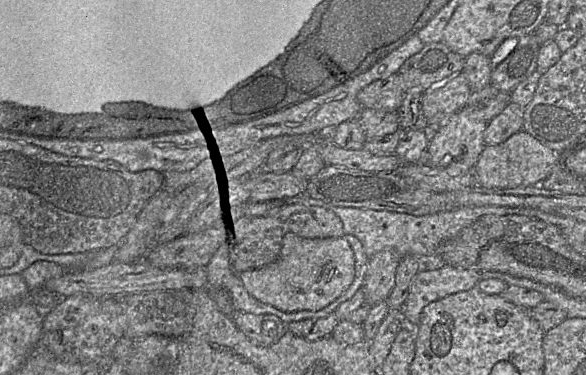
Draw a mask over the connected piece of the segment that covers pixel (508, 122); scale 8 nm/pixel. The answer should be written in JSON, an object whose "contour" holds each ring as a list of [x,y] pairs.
{"contour":[[[510,101],[499,115],[488,122],[484,132],[485,145],[498,145],[522,130],[524,110],[525,108]]]}

